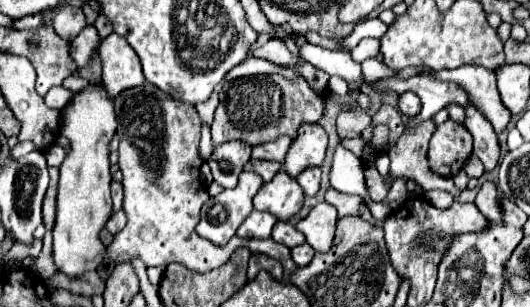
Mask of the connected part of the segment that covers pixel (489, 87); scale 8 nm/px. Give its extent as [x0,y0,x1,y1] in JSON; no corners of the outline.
[432,66,512,132]

